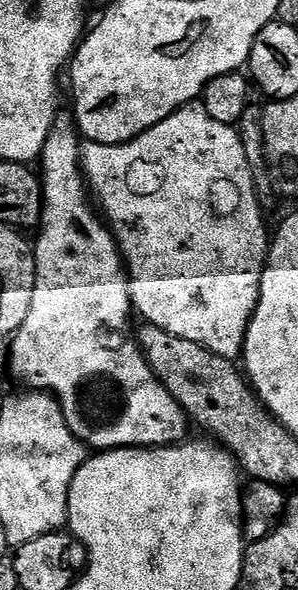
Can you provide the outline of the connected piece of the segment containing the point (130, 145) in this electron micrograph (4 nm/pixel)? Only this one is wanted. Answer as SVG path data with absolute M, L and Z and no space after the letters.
M196 100L182 110L173 111L165 120L161 120L161 124L149 128L144 134L128 142L110 146L84 141L81 146L81 169L90 193L97 206L99 201L98 209L114 234L115 243L119 245L119 253L123 256L131 284L131 305L137 311L138 317L140 314L144 323L161 328L173 336L181 336L181 340L193 340L193 344L201 344L217 356L238 359L243 352L245 332L259 303L259 276L263 273L267 261L269 230L267 234L261 212L263 208L256 194L254 177L250 172L249 161L246 160L236 127L213 120L213 116L209 116L209 112L203 110L202 101Z

